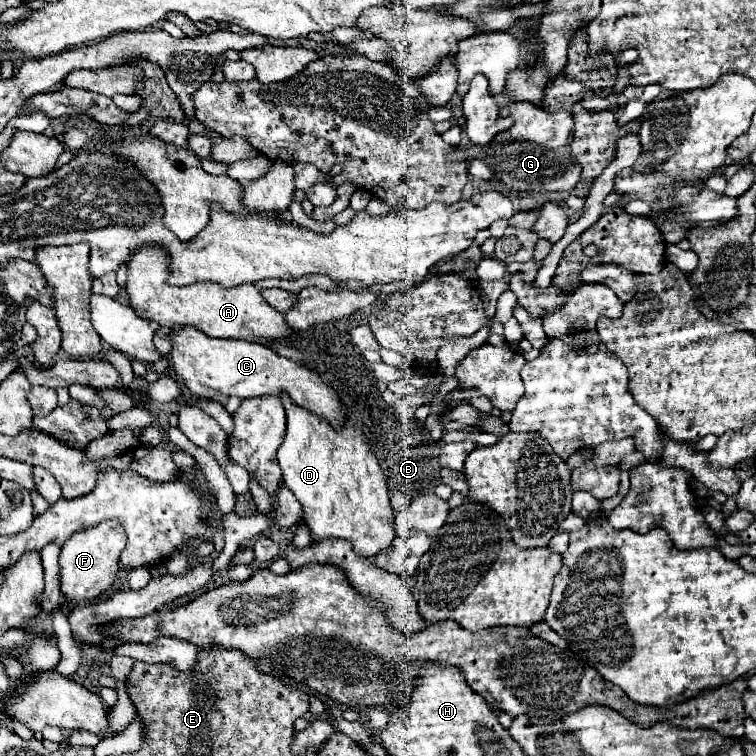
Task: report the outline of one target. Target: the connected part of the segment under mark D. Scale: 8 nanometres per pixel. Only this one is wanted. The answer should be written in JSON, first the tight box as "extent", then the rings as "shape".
{"extent":[278,396,394,558],"shape":[[[280,396],[286,410],[286,434],[278,448],[282,482],[302,504],[302,520],[310,528],[312,542],[324,538],[344,538],[358,556],[372,558],[394,540],[394,520],[388,500],[388,486],[378,460],[362,430],[348,420],[338,432],[328,428],[312,412]]]}

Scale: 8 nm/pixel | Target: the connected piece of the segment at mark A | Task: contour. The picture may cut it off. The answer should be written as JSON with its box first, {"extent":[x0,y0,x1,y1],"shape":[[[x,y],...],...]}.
{"extent":[126,246,290,342],"shape":[[[146,246],[134,252],[134,256],[128,262],[128,284],[126,292],[130,296],[132,308],[138,312],[138,316],[146,320],[154,320],[160,326],[196,326],[204,334],[212,338],[248,338],[256,342],[290,342],[290,328],[284,320],[284,314],[274,310],[262,294],[252,286],[252,284],[240,284],[232,288],[222,288],[220,284],[210,284],[210,282],[196,282],[190,286],[170,286],[168,280],[168,256],[160,246]]]}

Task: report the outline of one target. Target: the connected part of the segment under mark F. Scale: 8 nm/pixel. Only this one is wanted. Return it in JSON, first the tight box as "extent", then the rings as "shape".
{"extent":[60,520,126,600],"shape":[[[106,520],[94,528],[76,532],[60,552],[60,592],[68,600],[94,600],[112,588],[118,576],[118,560],[126,546],[126,532],[114,520]]]}

